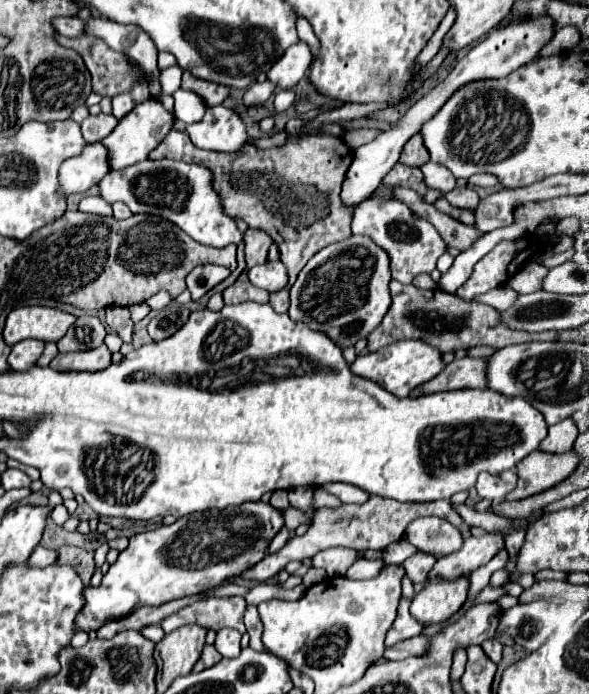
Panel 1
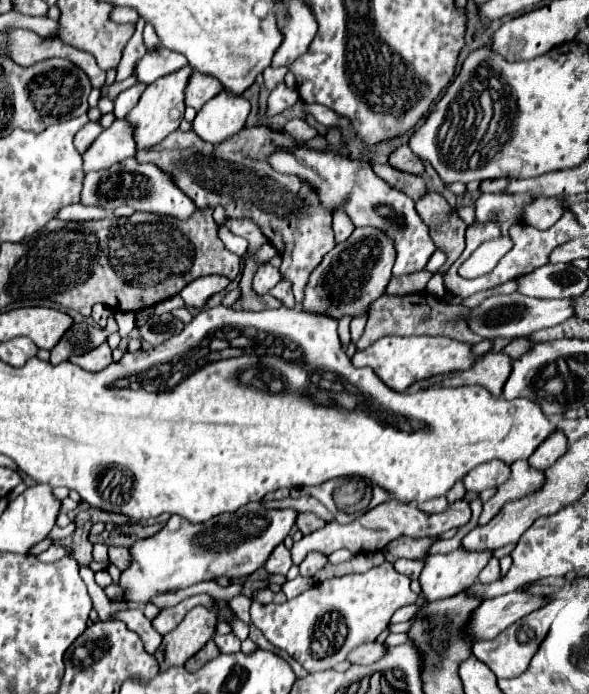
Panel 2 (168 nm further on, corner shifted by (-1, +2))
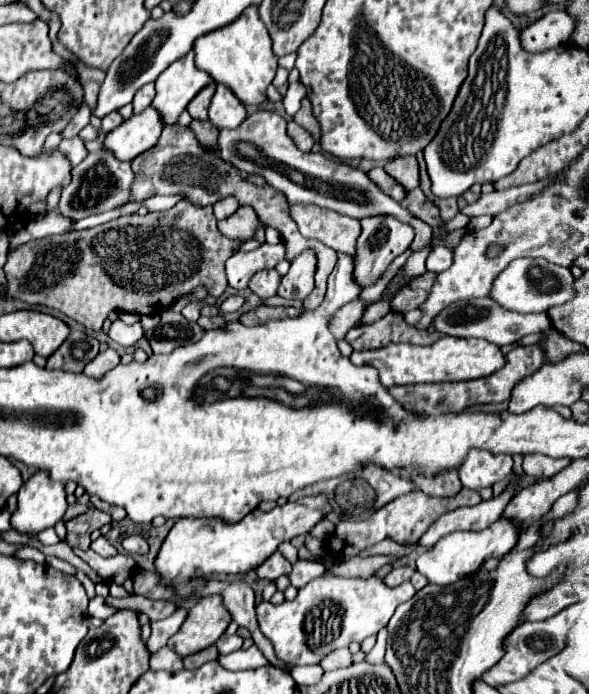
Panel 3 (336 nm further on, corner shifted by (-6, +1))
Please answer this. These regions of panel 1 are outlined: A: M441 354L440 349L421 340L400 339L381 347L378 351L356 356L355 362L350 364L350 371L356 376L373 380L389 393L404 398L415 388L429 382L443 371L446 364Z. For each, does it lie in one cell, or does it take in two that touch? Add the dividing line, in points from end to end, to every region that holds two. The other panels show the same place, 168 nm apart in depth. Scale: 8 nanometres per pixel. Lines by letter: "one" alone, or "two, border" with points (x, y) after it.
A: one

